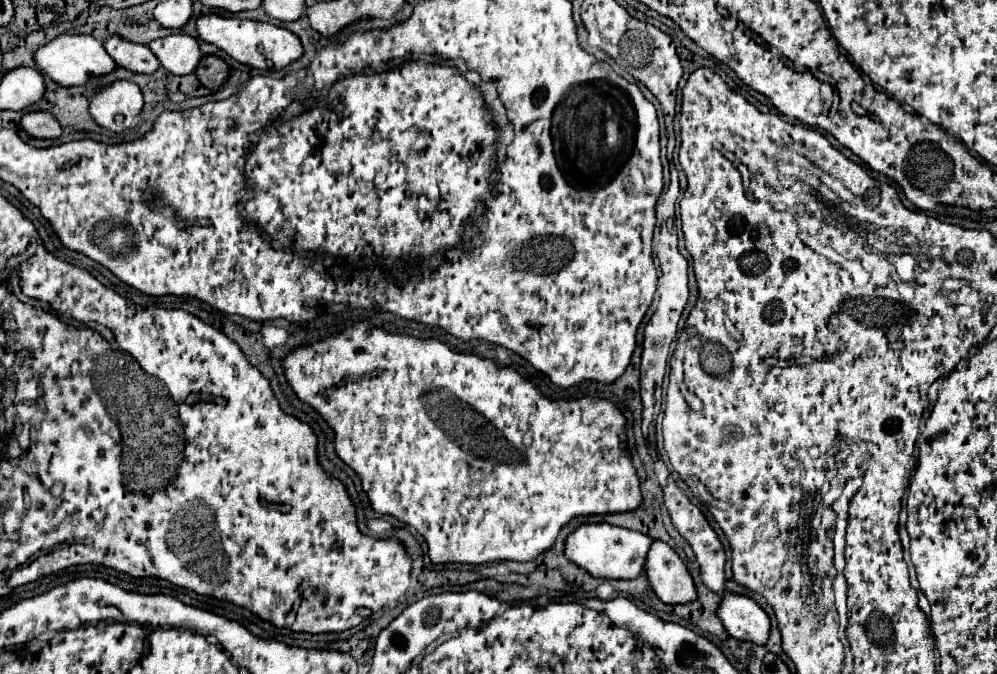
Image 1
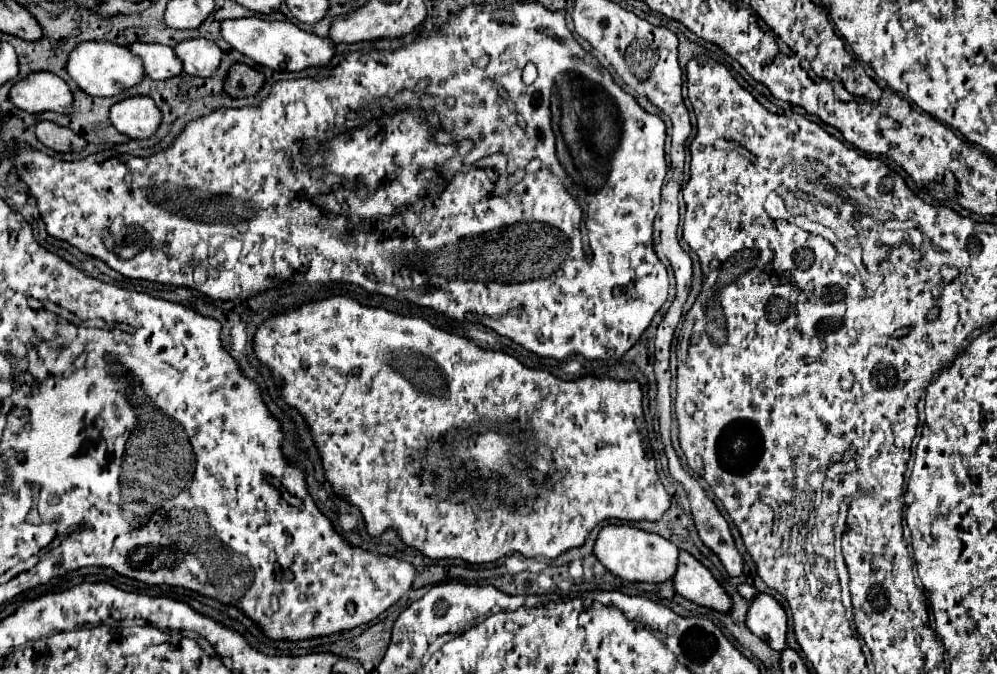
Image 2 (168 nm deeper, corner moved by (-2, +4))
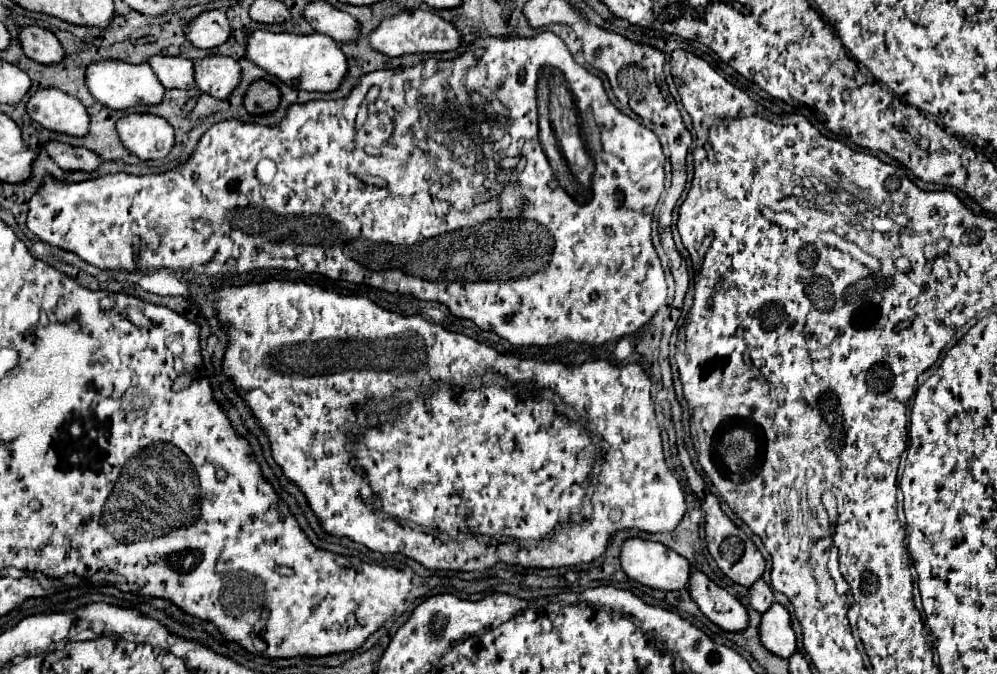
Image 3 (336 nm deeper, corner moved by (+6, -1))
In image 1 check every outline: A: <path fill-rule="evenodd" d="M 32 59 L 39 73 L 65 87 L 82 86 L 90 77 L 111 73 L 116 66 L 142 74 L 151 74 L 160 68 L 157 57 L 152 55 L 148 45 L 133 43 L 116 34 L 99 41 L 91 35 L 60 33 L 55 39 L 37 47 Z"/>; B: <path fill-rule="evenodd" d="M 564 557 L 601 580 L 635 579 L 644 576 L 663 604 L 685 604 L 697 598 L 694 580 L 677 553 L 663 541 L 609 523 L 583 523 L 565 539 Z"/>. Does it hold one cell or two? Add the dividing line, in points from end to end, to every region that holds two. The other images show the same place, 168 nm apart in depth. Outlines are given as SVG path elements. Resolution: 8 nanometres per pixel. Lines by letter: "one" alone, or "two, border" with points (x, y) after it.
A: two, border (102, 41), (102, 47), (116, 65)
B: two, border (652, 540), (644, 557), (643, 574)

